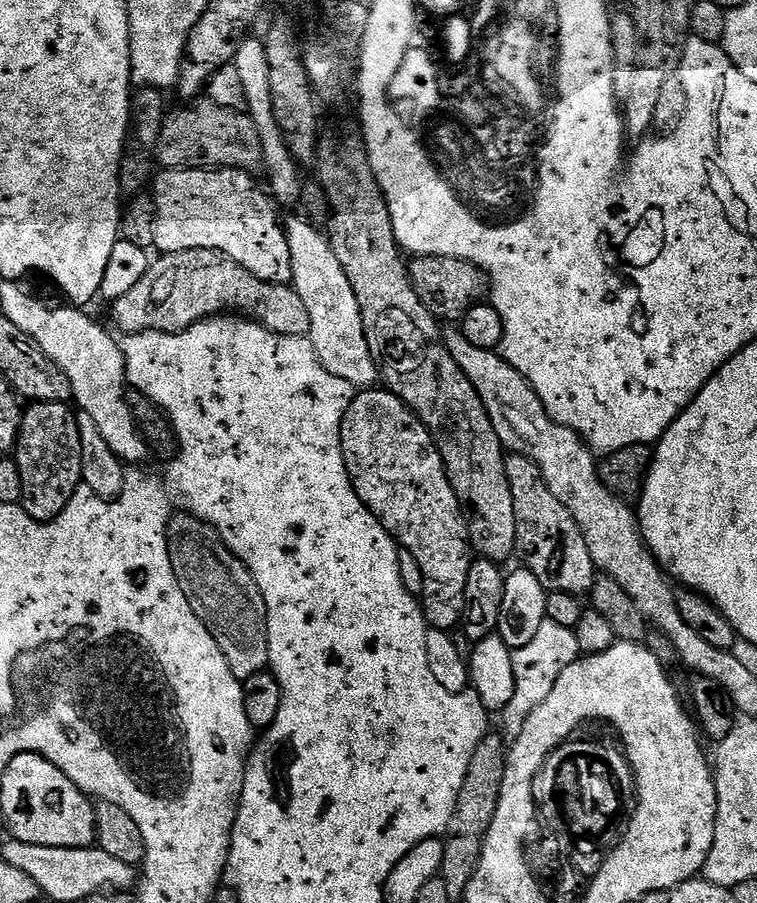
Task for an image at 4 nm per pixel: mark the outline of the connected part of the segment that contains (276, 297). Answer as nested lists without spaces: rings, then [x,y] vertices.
[[[214,250],[169,252],[156,259],[149,263],[146,274],[142,274],[142,282],[138,282],[129,292],[122,294],[122,298],[111,301],[112,316],[121,328],[121,333],[181,332],[199,320],[211,320],[213,316],[232,314],[237,308],[240,311],[237,313],[247,314],[257,324],[279,336],[308,336],[310,310],[306,310],[302,298],[298,298],[296,289],[291,284],[262,282],[262,278],[254,278],[250,270]]]

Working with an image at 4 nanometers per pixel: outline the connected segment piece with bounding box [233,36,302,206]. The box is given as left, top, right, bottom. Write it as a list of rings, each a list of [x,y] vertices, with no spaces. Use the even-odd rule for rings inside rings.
[[[249,36],[238,48],[238,54],[233,60],[238,69],[238,75],[245,86],[248,115],[251,117],[258,130],[259,141],[262,142],[263,169],[266,170],[269,178],[266,183],[267,191],[271,199],[277,205],[300,204],[302,200],[302,184],[300,188],[300,171],[289,153],[289,148],[285,144],[284,135],[273,112],[273,98],[270,97],[270,70],[266,57],[266,50],[263,41],[255,36]]]

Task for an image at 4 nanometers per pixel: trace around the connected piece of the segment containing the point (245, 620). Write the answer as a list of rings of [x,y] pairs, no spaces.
[[[183,510],[168,521],[168,553],[172,569],[196,617],[210,630],[234,678],[241,682],[269,667],[268,611],[256,576],[222,542],[211,524]]]

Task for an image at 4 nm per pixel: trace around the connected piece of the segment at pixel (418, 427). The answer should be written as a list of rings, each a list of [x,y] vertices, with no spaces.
[[[376,386],[371,390],[357,391],[342,418],[340,441],[346,470],[358,498],[380,527],[395,538],[397,545],[403,551],[414,554],[422,569],[424,619],[436,630],[452,630],[455,624],[457,627],[464,619],[466,578],[470,574],[474,553],[468,542],[468,522],[448,481],[435,436],[394,393]]]

